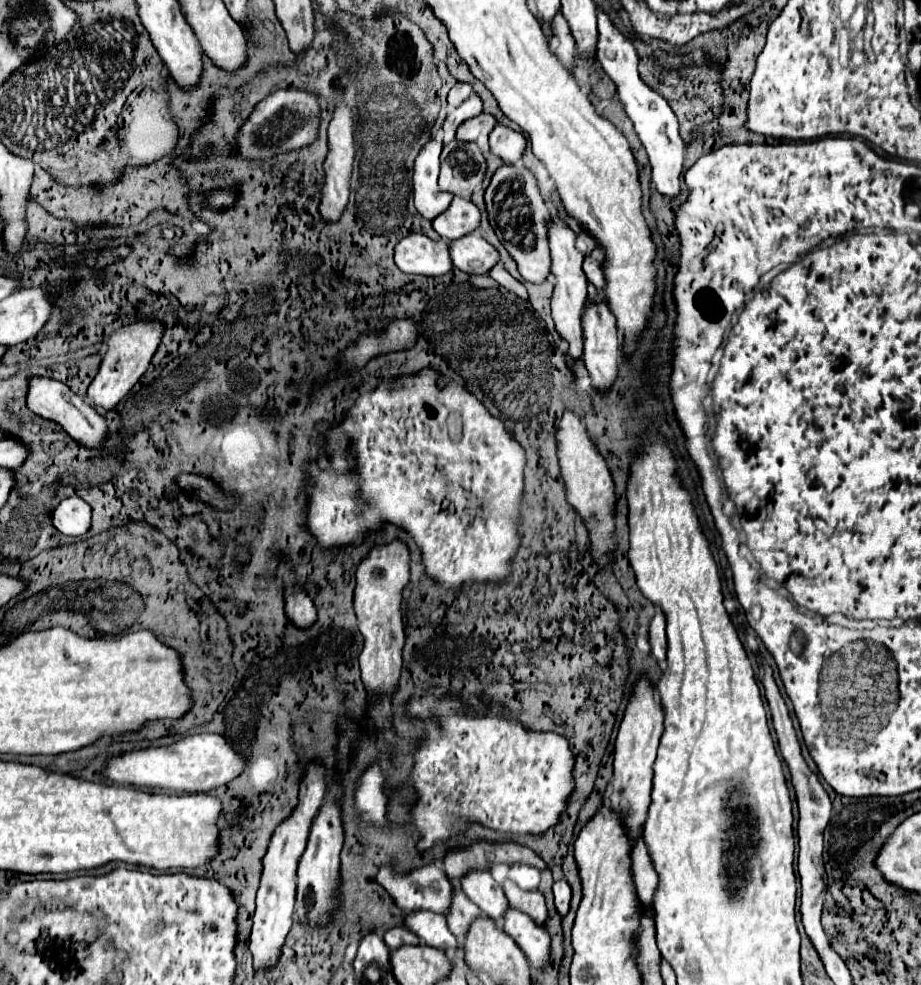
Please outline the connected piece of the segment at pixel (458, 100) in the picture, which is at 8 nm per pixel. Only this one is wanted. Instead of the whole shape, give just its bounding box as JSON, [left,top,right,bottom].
[447,83,473,109]

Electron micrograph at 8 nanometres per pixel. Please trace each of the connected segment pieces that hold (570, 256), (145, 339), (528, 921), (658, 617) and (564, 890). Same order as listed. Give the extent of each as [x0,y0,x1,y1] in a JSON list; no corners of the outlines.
[[549,219,587,361],[87,321,163,411],[503,905,549,969],[649,609,667,661],[553,879,571,917]]

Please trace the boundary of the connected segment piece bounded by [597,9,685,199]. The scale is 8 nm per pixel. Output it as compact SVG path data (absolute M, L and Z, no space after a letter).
M597 9L597 27L599 27L599 39L597 39L597 59L603 65L603 71L611 77L611 81L617 85L619 99L625 105L625 111L629 119L635 125L635 131L641 139L641 143L647 149L651 167L653 167L653 183L657 191L669 199L677 197L681 193L681 173L683 173L683 161L685 161L685 143L679 135L679 123L669 107L667 99L661 97L657 91L647 87L639 73L639 55L633 47L633 39L623 35L607 15L607 11Z

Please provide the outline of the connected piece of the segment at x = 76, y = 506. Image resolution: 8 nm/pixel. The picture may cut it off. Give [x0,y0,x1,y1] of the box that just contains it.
[53,497,91,537]

